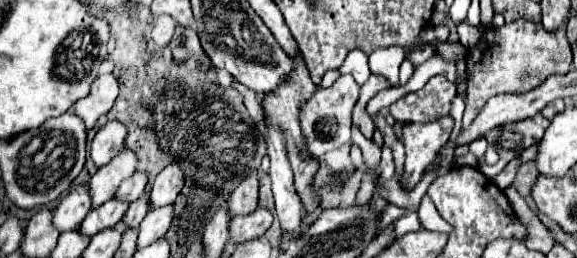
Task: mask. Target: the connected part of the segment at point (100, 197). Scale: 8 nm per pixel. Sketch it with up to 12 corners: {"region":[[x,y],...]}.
{"region":[[122,148],[90,178],[92,206],[114,198],[136,172],[138,156]]}

